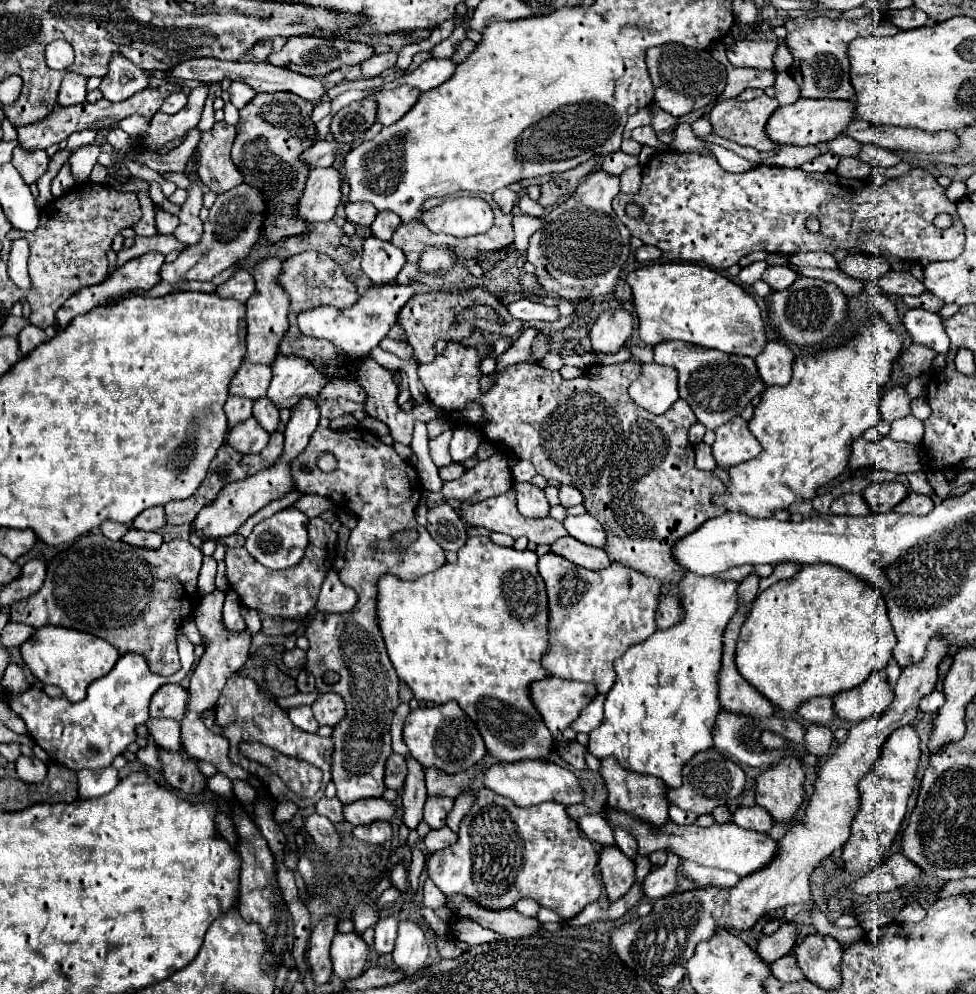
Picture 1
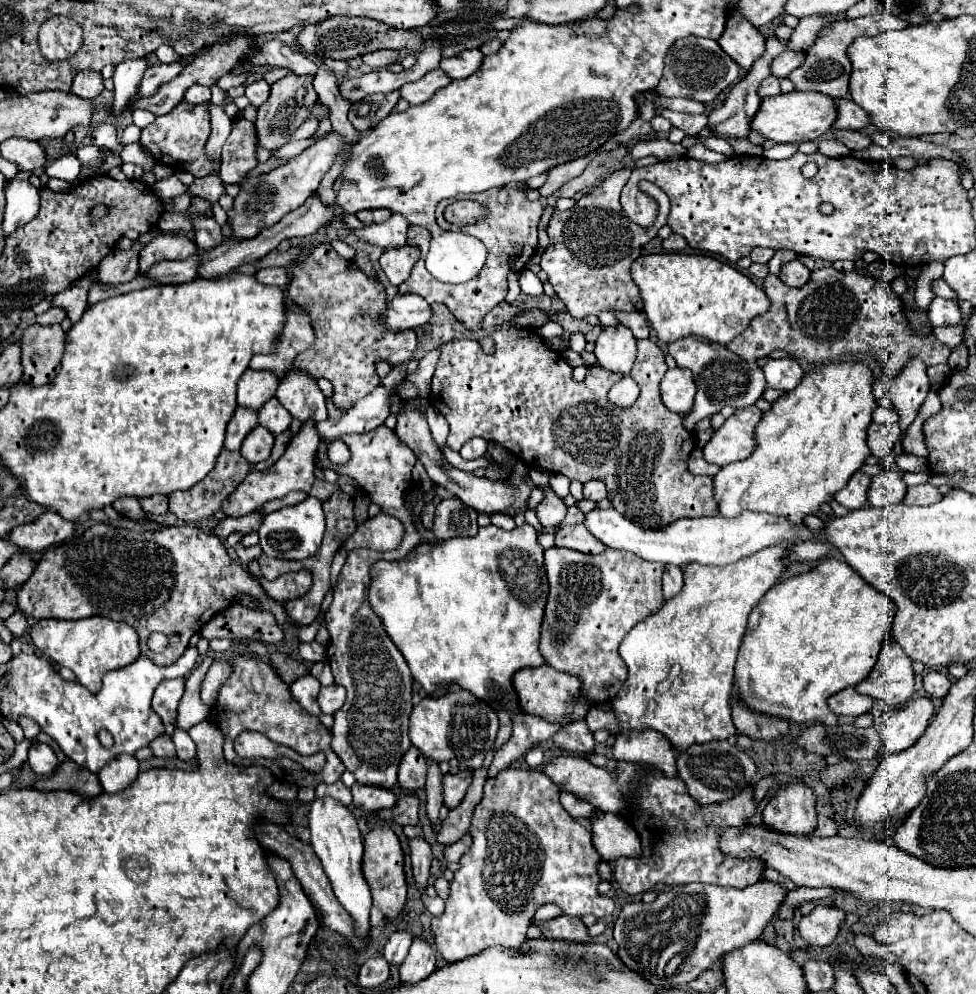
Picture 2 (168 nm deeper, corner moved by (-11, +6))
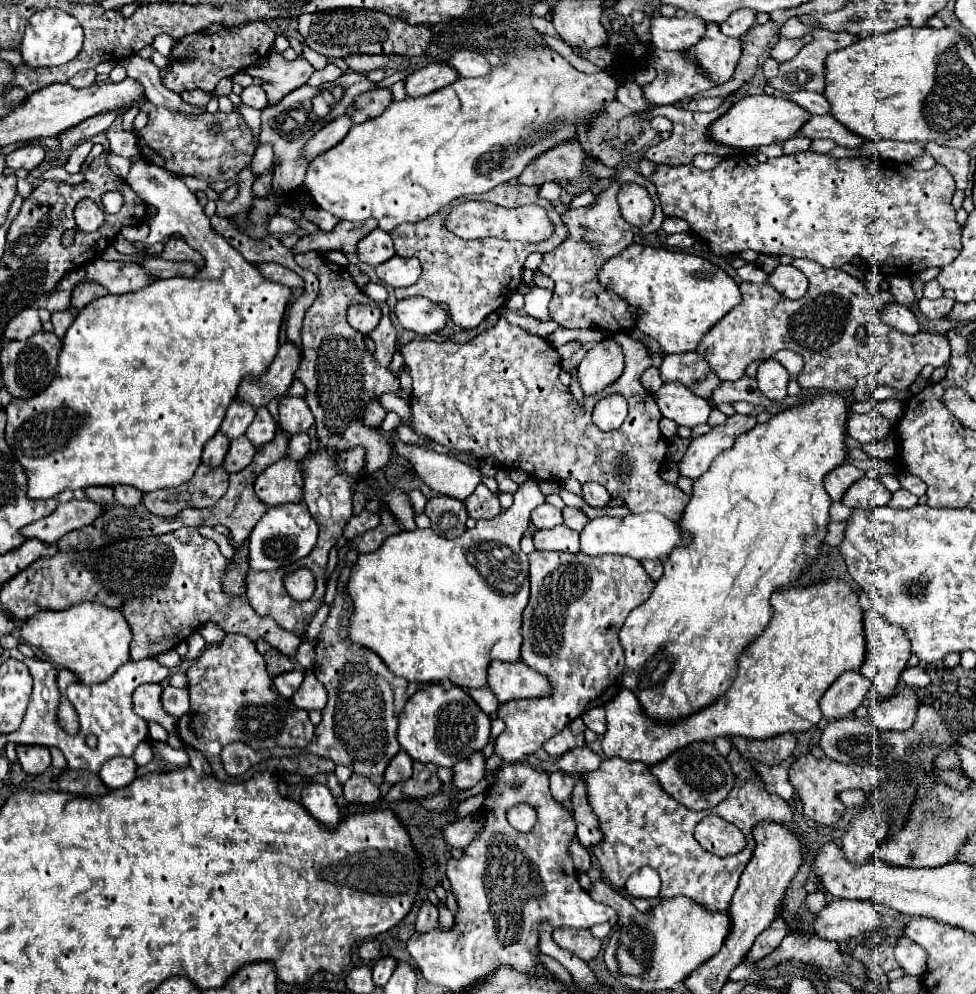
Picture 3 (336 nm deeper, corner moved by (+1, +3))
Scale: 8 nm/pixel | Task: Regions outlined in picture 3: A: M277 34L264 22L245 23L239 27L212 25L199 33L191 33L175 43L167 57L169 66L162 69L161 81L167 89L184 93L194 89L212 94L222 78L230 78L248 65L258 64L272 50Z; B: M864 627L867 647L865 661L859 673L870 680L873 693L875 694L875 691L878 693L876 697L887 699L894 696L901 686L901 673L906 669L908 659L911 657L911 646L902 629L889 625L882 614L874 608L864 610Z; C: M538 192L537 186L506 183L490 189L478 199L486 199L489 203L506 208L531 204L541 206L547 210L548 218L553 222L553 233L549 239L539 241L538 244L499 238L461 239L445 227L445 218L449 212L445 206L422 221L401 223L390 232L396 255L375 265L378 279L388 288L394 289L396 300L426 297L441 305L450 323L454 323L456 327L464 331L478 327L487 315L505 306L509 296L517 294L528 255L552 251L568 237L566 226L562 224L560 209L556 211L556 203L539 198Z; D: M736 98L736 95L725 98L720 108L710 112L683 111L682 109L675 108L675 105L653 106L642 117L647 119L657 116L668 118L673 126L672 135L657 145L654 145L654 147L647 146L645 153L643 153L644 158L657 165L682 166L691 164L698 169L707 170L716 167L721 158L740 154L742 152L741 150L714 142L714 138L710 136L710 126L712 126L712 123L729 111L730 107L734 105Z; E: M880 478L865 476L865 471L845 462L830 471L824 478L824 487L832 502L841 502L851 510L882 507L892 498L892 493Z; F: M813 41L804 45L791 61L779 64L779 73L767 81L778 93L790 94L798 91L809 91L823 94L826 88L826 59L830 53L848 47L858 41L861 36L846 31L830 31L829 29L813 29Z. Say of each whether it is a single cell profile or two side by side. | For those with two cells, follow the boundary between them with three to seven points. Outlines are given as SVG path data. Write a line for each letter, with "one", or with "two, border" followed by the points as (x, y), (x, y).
A: one
B: one
C: two, border (396, 255), (414, 256), (419, 262), (420, 273), (411, 285), (394, 289)
D: two, border (720, 158), (712, 153), (698, 153), (691, 163)
E: two, border (865, 476), (860, 477), (845, 492), (841, 497), (841, 501)
F: one

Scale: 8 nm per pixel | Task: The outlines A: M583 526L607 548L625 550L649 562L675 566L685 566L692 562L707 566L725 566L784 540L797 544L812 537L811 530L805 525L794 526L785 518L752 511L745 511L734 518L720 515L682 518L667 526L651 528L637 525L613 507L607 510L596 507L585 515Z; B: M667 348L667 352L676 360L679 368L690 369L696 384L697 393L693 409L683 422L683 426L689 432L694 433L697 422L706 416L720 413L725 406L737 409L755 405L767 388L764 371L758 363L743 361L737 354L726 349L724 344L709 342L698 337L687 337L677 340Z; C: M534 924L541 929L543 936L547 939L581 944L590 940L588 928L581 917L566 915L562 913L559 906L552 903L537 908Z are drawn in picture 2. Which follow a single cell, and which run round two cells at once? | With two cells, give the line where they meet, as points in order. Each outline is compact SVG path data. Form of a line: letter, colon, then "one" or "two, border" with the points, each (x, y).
A: one
B: one
C: two, border (562, 914), (545, 921), (534, 921)

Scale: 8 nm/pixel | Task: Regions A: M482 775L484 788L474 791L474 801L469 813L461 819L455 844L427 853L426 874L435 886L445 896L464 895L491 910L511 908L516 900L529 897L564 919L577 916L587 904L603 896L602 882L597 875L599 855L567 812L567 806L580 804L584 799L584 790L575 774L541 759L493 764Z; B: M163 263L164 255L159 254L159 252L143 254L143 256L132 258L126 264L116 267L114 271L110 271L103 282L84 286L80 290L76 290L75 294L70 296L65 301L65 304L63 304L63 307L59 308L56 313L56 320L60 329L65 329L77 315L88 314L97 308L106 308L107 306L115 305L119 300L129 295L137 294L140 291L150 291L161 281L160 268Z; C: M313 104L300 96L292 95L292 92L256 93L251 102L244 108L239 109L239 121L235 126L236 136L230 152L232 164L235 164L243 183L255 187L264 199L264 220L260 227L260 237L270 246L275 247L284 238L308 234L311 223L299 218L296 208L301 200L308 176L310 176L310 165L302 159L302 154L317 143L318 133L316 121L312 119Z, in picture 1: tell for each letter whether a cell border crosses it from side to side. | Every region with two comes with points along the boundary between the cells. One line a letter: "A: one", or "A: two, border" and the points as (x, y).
A: two, border (484, 787), (508, 797), (519, 806), (535, 805), (551, 800), (558, 801), (566, 806)
B: one
C: one

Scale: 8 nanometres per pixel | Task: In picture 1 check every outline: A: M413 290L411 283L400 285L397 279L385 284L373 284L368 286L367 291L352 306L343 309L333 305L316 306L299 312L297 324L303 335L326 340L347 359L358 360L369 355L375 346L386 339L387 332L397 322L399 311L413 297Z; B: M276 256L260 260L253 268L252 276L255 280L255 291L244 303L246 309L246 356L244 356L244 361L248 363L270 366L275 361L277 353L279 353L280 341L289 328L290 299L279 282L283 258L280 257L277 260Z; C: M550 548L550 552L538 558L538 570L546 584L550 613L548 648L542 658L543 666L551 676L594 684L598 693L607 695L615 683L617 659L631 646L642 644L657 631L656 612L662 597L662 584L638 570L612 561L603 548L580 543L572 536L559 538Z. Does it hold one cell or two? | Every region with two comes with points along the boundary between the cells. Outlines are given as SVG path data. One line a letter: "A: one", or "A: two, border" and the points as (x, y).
A: one
B: one
C: two, border (550, 551), (581, 567), (594, 570), (602, 569), (612, 563)

